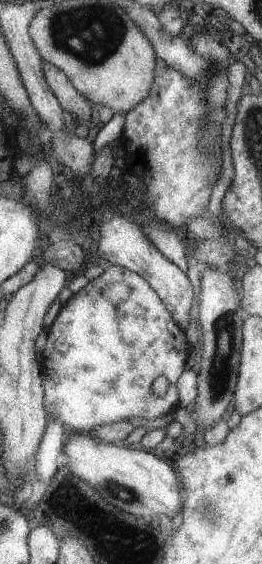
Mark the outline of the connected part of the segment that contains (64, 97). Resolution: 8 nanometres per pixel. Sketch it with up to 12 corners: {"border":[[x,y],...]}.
{"border":[[44,59],[47,84],[63,109],[89,120],[89,100],[67,74]]}

